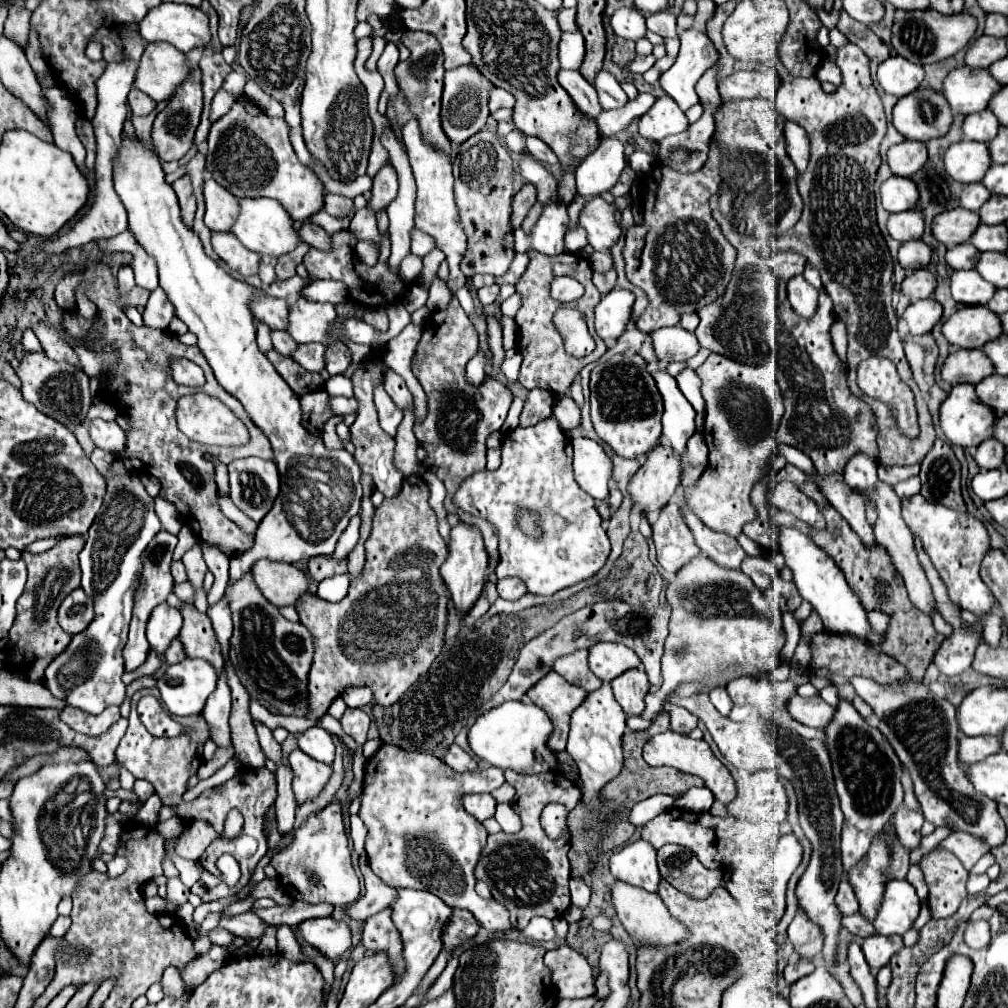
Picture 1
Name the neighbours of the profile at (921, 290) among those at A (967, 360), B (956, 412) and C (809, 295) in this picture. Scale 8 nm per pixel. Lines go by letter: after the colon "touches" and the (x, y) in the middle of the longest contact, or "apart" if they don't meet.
A: apart
B: apart
C: apart

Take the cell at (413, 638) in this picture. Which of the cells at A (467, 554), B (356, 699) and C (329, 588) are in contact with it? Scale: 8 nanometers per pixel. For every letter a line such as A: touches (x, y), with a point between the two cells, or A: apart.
A: touches (440, 571)
B: touches (359, 686)
C: touches (336, 601)

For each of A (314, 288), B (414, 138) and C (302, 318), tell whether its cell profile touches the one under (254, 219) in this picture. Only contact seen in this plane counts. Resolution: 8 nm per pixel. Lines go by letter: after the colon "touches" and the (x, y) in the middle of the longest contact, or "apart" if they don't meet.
A: apart
B: apart
C: apart

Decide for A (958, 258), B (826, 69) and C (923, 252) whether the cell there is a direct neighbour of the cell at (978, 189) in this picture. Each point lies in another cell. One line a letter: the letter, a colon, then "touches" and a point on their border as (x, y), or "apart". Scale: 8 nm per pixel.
A: apart
B: apart
C: apart

